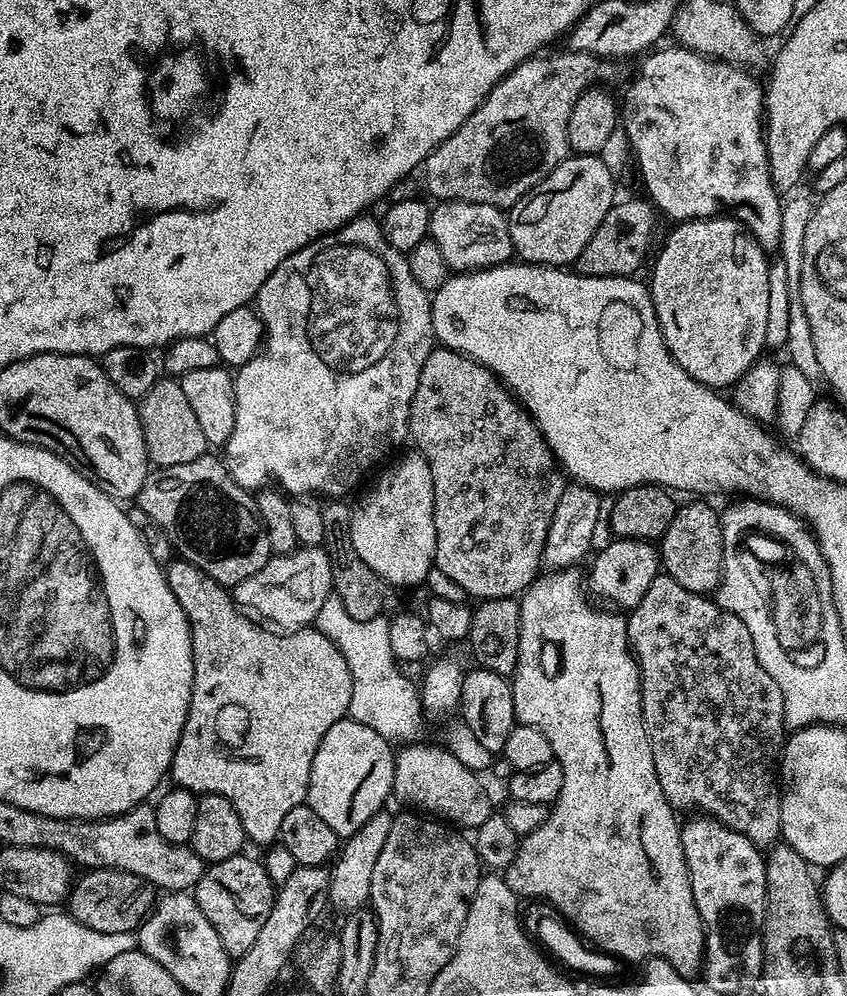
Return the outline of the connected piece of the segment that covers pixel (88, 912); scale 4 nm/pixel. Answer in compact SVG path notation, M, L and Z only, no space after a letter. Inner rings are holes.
M94 868L75 881L66 901L66 912L94 933L136 932L156 906L158 892L153 885L129 872L113 868Z

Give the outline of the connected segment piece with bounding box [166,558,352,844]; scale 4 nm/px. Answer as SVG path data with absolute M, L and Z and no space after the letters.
M173 559L172 563L167 565L166 575L170 590L174 590L174 598L178 598L178 606L182 606L188 624L192 627L192 661L194 662L192 697L186 714L186 722L182 726L180 741L174 750L170 769L171 783L197 794L218 794L222 798L226 798L234 806L234 810L238 810L238 818L242 818L245 837L251 843L253 840L256 844L268 844L271 840L275 841L279 837L280 827L286 814L290 814L290 810L294 810L294 806L307 801L310 766L314 762L314 754L318 754L318 746L322 742L322 738L326 738L326 730L330 730L330 726L334 726L334 722L348 716L352 683L350 682L350 670L346 666L346 658L342 658L342 654L336 649L334 642L330 642L330 638L326 638L321 632L317 632L315 627L288 630L281 634L279 631L261 626L251 615L241 611L233 593L225 585L218 583L210 574L198 570L198 566L189 564L187 560Z

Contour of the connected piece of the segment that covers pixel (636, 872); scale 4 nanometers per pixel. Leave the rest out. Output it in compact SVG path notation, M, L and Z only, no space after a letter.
M557 568L537 575L529 588L524 589L520 601L520 637L518 638L518 662L516 670L510 677L514 694L514 710L517 721L526 726L534 726L534 730L542 730L546 742L550 742L550 750L555 763L562 766L562 790L556 803L551 805L547 818L528 836L519 841L514 862L506 870L506 879L510 890L517 897L541 896L544 900L556 904L561 917L585 941L591 942L601 952L611 953L621 961L651 959L665 960L678 970L680 976L695 977L704 963L704 923L700 920L698 906L694 906L694 894L690 874L686 866L686 858L682 850L680 830L681 821L676 821L677 809L672 807L666 798L662 786L658 782L658 774L654 770L654 754L650 750L650 738L646 734L646 726L642 718L642 702L640 701L640 668L632 649L628 647L628 622L619 611L603 612L600 608L588 604L589 593L586 591L586 580L580 576L580 568Z

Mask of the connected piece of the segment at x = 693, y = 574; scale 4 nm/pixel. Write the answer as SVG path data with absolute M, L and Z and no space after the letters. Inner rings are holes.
M692 498L689 504L681 503L677 507L674 518L670 522L670 526L666 526L664 535L658 541L659 559L663 571L670 578L674 578L674 582L678 582L678 586L686 586L686 590L698 592L701 594L715 593L716 589L722 583L720 572L725 571L724 567L724 552L726 549L726 534L720 528L721 513L715 512L710 505L707 504L707 499Z

